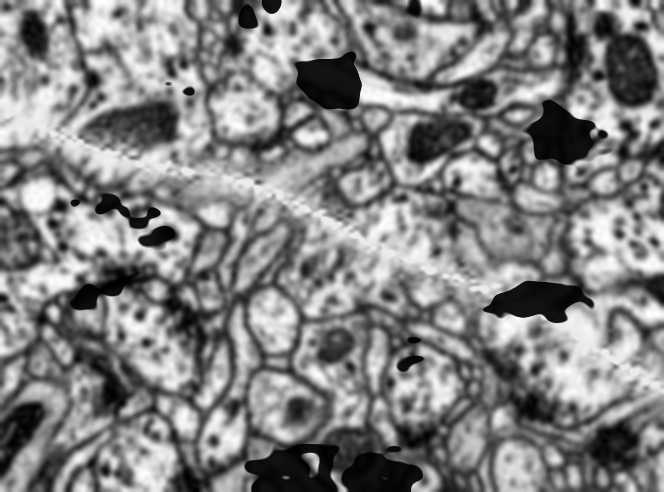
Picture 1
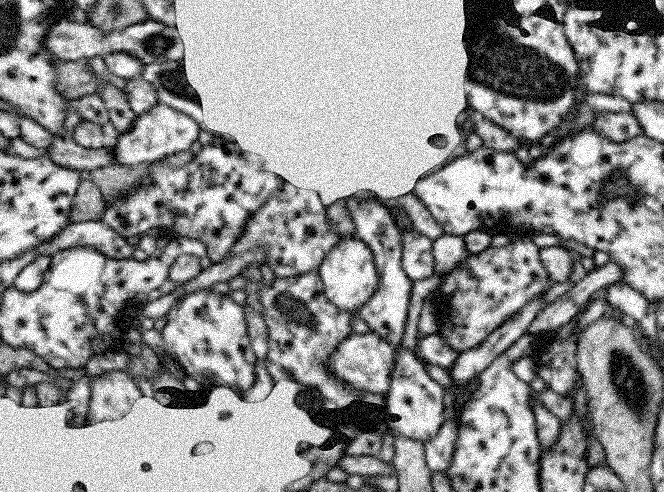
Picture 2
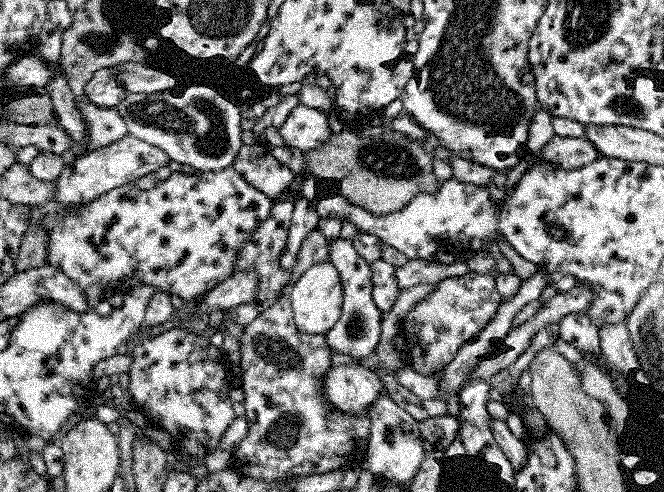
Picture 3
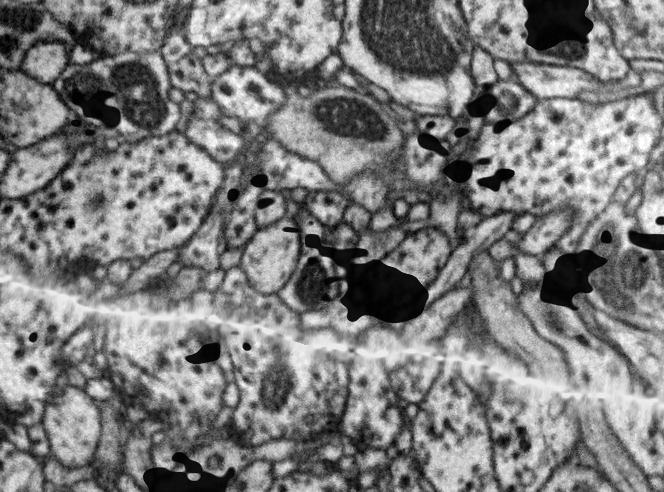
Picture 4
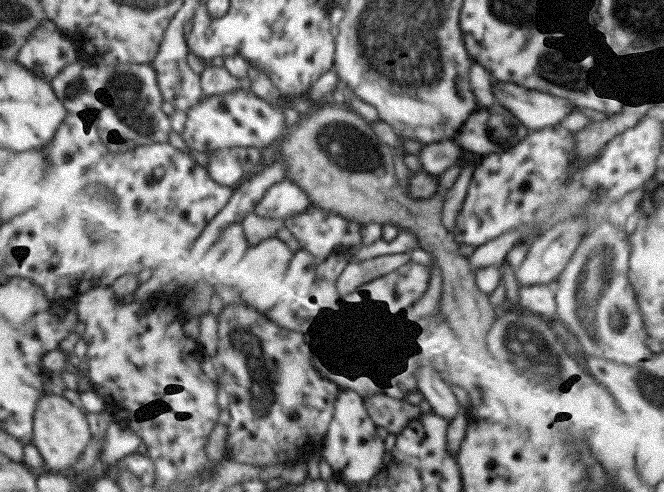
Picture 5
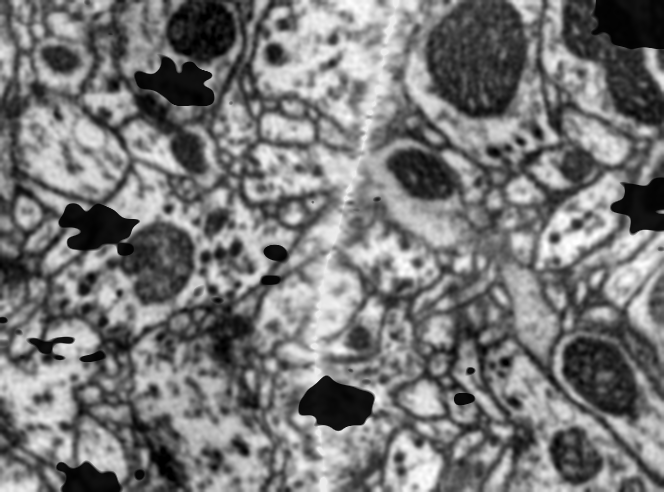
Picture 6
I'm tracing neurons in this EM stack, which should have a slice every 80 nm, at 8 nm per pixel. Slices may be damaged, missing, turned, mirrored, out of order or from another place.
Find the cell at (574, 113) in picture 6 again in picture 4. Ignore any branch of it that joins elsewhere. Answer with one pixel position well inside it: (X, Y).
(543, 82)

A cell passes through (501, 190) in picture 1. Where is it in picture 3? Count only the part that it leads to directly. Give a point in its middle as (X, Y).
(127, 159)

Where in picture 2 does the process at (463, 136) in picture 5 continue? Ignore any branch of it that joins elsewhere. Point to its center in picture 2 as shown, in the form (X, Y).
(622, 128)

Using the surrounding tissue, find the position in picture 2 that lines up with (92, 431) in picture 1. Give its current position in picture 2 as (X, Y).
(552, 387)

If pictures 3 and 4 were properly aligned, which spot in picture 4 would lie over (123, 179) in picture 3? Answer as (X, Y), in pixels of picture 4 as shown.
(76, 161)

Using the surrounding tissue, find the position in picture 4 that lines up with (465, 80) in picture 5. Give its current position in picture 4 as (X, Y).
(469, 57)

